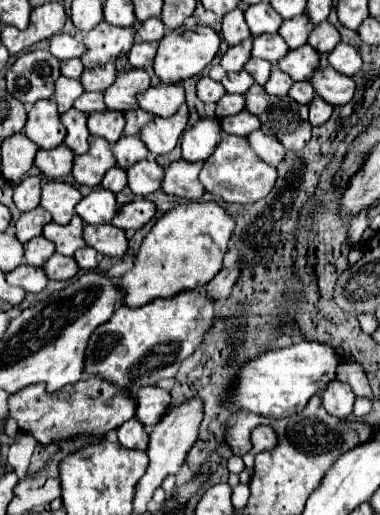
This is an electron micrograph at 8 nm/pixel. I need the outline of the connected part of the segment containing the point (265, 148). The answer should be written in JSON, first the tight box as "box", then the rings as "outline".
{"box":[249,131,285,167],"outline":[[[253,131],[249,137],[249,143],[251,147],[255,149],[255,153],[269,165],[277,167],[283,157],[285,157],[285,147],[279,143],[279,139],[275,137],[269,137],[269,135],[263,135],[263,131]]]}

